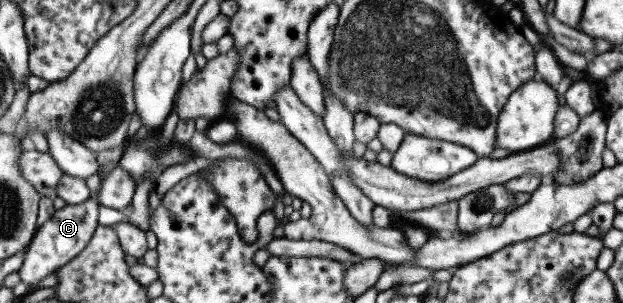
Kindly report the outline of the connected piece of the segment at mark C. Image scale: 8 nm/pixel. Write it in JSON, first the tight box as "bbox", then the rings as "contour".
{"bbox":[16,197,98,287],"contour":[[[88,197],[78,205],[57,204],[52,215],[40,227],[24,249],[24,259],[16,274],[20,281],[27,286],[34,287],[41,279],[54,274],[60,267],[74,259],[88,243],[96,229],[98,222],[98,203]]]}

